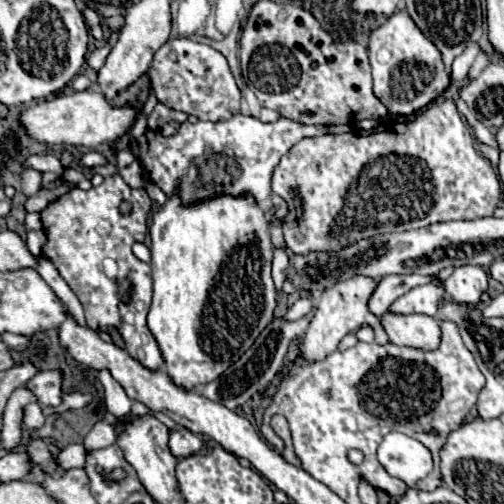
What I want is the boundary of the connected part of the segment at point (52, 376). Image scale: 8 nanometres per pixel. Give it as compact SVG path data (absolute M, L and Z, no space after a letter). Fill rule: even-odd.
M48 370L48 372L38 372L26 388L36 396L38 404L42 406L58 406L62 402L62 376L60 370Z

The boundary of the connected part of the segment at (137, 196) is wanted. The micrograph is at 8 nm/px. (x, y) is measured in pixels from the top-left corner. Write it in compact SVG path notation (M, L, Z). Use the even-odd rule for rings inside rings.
M108 176L104 178L104 182L100 186L92 186L90 190L80 190L80 188L72 188L70 192L62 194L60 198L56 198L54 202L50 202L42 212L42 230L46 234L46 244L42 246L42 256L48 258L56 270L60 272L60 276L68 282L68 286L74 290L74 294L78 296L78 300L84 306L84 314L86 314L86 324L90 328L94 328L94 324L114 324L118 328L118 332L122 334L124 342L126 342L126 350L132 358L136 358L140 364L144 364L150 370L156 370L162 366L162 354L160 348L152 336L152 332L146 326L146 314L150 308L150 300L152 300L152 278L150 278L150 266L140 262L134 254L132 254L132 244L136 242L144 242L148 226L148 212L152 210L152 200L148 198L146 190L134 190L130 188L122 176ZM122 200L130 200L132 202L132 212L130 216L124 216L120 212L120 202ZM106 258L116 260L116 270L114 266L110 266L108 262L104 262ZM92 310L96 310L98 316L92 316Z

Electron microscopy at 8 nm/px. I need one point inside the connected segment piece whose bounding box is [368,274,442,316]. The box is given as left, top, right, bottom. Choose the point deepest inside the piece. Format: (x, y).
(388, 289)

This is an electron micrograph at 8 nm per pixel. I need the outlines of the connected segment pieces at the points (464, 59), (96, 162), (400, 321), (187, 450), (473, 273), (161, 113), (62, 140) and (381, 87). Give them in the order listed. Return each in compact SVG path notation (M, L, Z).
M470 44L470 46L452 62L452 72L450 72L450 80L452 80L452 82L458 82L458 80L464 80L464 78L466 78L466 74L468 74L468 70L470 70L474 58L478 56L478 52L480 52L480 46L478 46L478 44Z
M90 150L88 154L84 154L84 156L78 160L78 164L84 166L84 168L90 168L90 166L102 166L102 164L108 164L108 158L106 158L102 152Z
M384 314L382 326L396 346L436 350L440 346L440 324L426 314Z
M178 428L178 430L170 430L170 452L176 456L176 458L182 458L182 456L190 456L190 454L196 454L200 452L202 448L202 440L192 434L190 430L186 428Z
M460 266L446 278L444 290L460 304L478 306L480 294L488 290L488 274L480 266Z
M158 103L150 114L147 126L151 129L160 128L165 123L178 122L183 123L188 119L188 115L181 111L175 111L162 103Z
M84 90L74 94L62 94L56 96L54 100L38 102L36 106L20 114L20 124L28 130L32 138L44 144L72 144L72 146L96 148L100 144L112 144L120 140L140 116L142 112L132 104L112 106L102 92Z
M406 12L390 16L386 24L370 34L368 52L374 76L374 94L392 114L408 116L430 104L448 86L448 76L438 48L418 30Z

